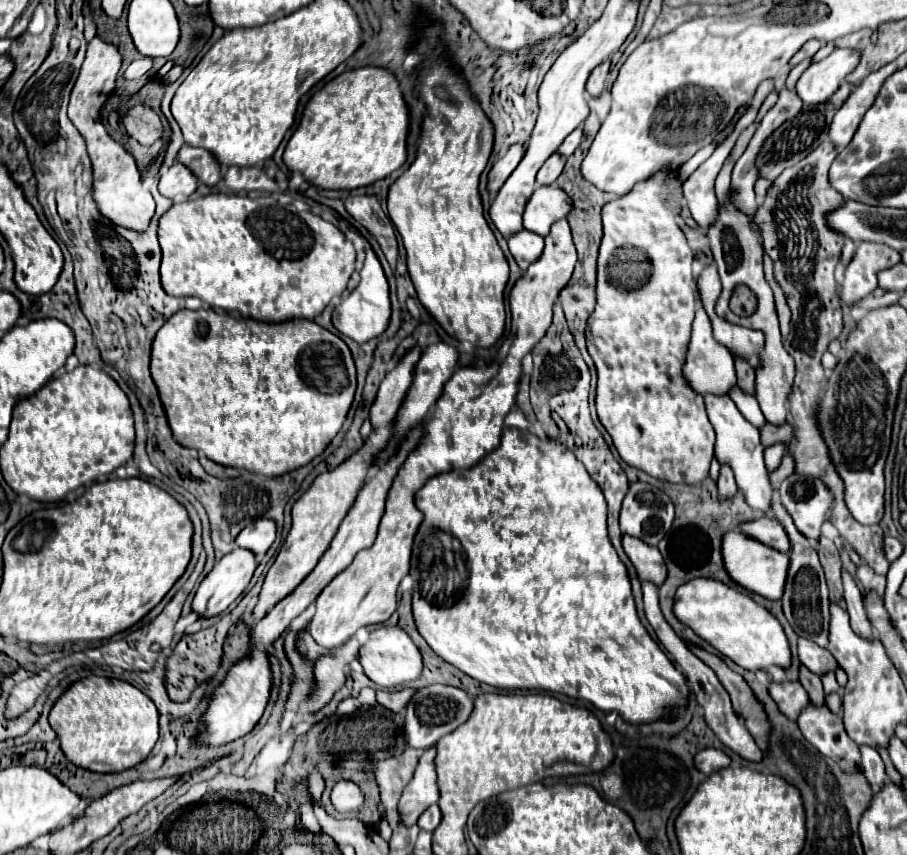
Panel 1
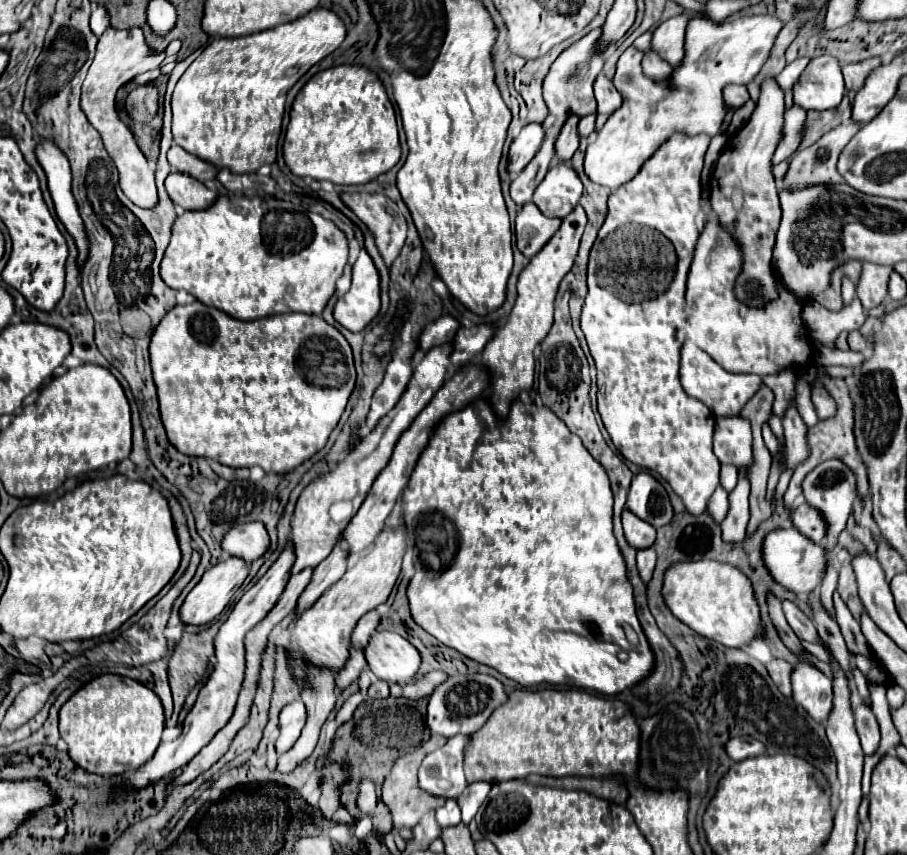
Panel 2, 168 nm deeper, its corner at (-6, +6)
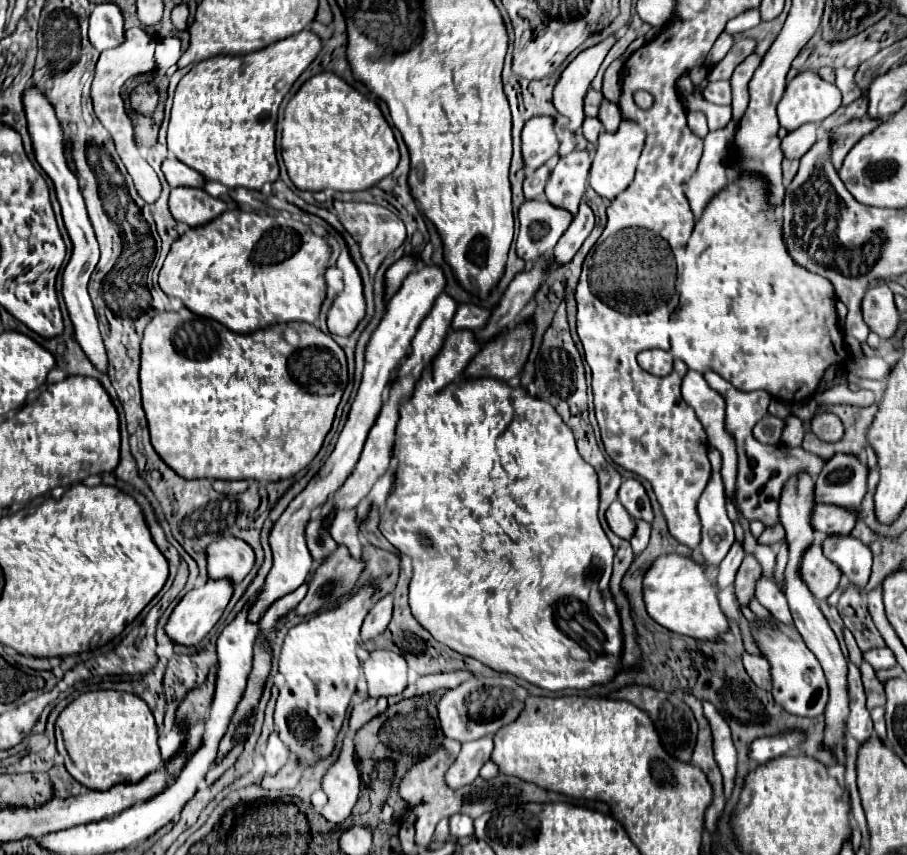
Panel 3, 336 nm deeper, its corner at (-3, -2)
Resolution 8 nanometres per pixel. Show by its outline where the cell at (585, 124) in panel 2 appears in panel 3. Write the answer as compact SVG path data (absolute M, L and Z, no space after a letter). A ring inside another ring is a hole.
M585 118L585 122L583 122L583 136L591 142L591 144L595 144L597 142L597 136L599 136L599 132L603 130L603 126L599 124L599 120L597 118Z

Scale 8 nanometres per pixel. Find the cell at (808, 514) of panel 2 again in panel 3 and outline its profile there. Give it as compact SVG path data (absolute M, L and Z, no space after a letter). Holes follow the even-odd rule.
M827 504L815 506L811 514L811 526L815 532L823 532L827 536L845 536L853 530L857 522L857 514L845 508L833 508Z

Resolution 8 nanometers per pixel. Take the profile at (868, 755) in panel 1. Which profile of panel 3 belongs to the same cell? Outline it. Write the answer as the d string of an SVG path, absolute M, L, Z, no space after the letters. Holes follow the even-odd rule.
M849 664L849 688L851 688L851 714L847 718L847 732L863 744L869 740L875 730L873 730L873 720L869 716L869 710L865 708L865 692L861 684L861 674L859 668Z

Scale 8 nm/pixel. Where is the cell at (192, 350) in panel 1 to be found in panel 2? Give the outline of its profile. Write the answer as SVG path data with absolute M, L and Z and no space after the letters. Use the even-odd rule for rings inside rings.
M192 302L184 306L174 306L154 328L152 340L150 340L150 364L152 364L152 376L158 392L158 404L160 404L160 418L166 428L166 436L178 452L194 458L212 458L224 466L230 468L252 468L260 466L264 472L276 472L276 474L286 474L300 466L304 460L314 456L318 450L324 448L328 442L330 432L336 428L348 396L352 394L354 382L356 382L356 370L354 370L354 360L352 360L352 350L346 338L328 322L324 322L320 316L310 316L310 314L278 314L270 318L260 318L252 322L242 322L236 318L226 316L222 310L214 306L206 306L202 302Z

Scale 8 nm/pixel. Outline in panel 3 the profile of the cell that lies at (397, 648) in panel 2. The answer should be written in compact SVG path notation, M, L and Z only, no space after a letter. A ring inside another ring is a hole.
M373 650L363 664L369 684L369 696L391 696L407 688L407 662L401 654L389 650Z

